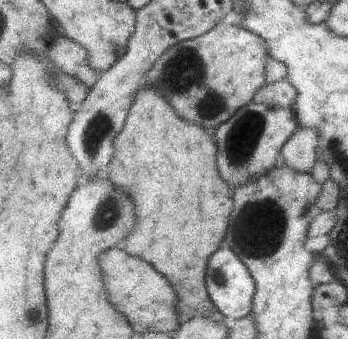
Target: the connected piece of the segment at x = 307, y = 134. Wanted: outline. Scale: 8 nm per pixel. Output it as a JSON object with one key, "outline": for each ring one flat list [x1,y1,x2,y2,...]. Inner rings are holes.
{"outline":[[297,125,281,148,280,159,295,171,311,174,316,161,318,131,314,127]]}

